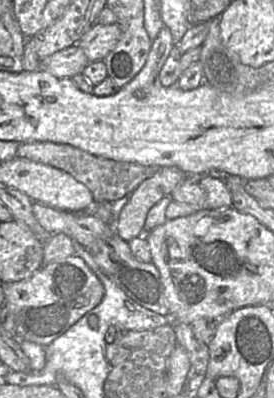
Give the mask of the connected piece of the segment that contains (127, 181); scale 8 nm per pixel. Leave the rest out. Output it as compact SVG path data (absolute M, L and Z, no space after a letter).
M24 142L17 149L17 157L47 164L71 174L83 183L93 195L94 201L114 202L132 191L151 177L160 166L145 166L137 163L115 161L89 154L68 144L53 142Z

